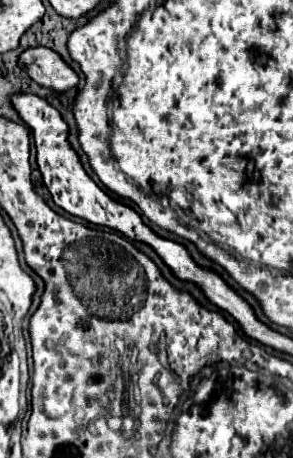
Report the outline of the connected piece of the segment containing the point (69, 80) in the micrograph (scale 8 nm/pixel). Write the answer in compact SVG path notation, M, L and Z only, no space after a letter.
M32 47L20 55L20 65L42 87L64 93L78 85L76 71L52 49Z

